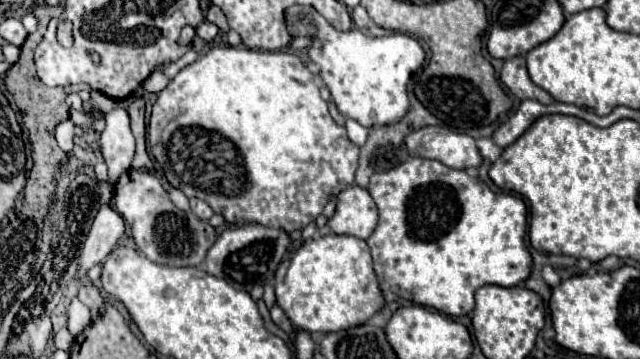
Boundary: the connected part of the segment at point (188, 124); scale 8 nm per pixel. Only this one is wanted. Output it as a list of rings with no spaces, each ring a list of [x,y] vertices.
[[[240,44],[240,46],[213,46],[206,54],[198,56],[198,60],[194,60],[192,64],[182,68],[168,82],[168,86],[158,94],[158,100],[156,100],[156,104],[152,108],[150,132],[148,134],[150,134],[152,154],[160,162],[160,166],[164,168],[166,180],[174,188],[182,190],[188,198],[196,196],[196,198],[208,202],[212,206],[212,210],[216,214],[222,212],[226,222],[230,222],[230,224],[242,226],[246,222],[260,222],[264,226],[284,228],[286,232],[304,228],[310,220],[314,220],[324,210],[324,206],[326,206],[330,196],[336,196],[344,186],[350,186],[354,182],[354,174],[356,174],[356,168],[358,168],[358,154],[360,154],[360,150],[350,142],[350,138],[346,134],[346,128],[338,126],[332,120],[332,116],[328,112],[328,104],[322,100],[320,90],[318,90],[318,86],[314,82],[314,76],[310,74],[310,70],[302,64],[302,60],[298,56],[288,54],[288,52],[264,52],[264,50],[256,50],[254,52],[254,50],[248,50],[243,44]]]

